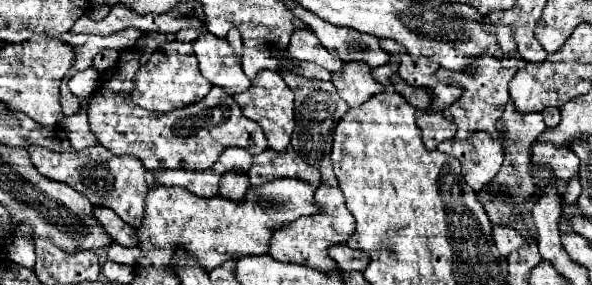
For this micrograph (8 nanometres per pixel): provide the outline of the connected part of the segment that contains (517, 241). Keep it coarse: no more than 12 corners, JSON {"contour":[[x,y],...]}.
{"contour":[[493,225],[493,241],[505,257],[529,245],[513,227]]}

